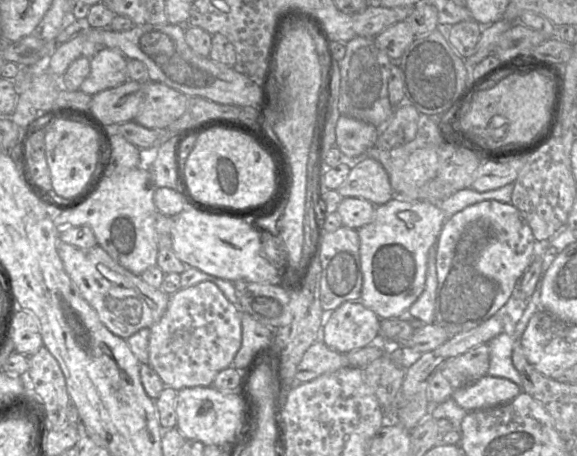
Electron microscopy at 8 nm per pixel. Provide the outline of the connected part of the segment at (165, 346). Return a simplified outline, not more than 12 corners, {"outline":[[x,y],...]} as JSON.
{"outline":[[213,282],[170,295],[150,328],[166,387],[208,387],[242,344]]}

